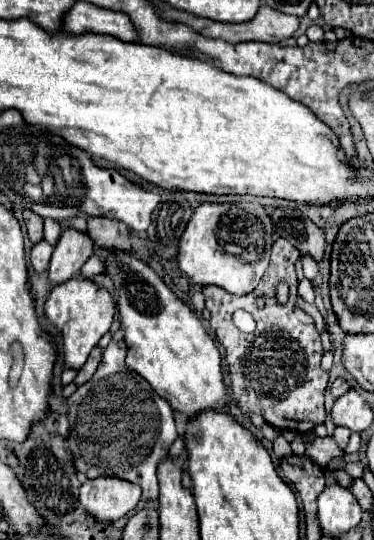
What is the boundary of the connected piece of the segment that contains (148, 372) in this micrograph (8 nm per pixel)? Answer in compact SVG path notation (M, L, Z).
M104 253L106 273L114 279L114 293L128 345L126 365L142 375L152 389L186 417L202 411L220 411L228 405L228 391L220 367L220 351L202 321L174 291L130 253Z

